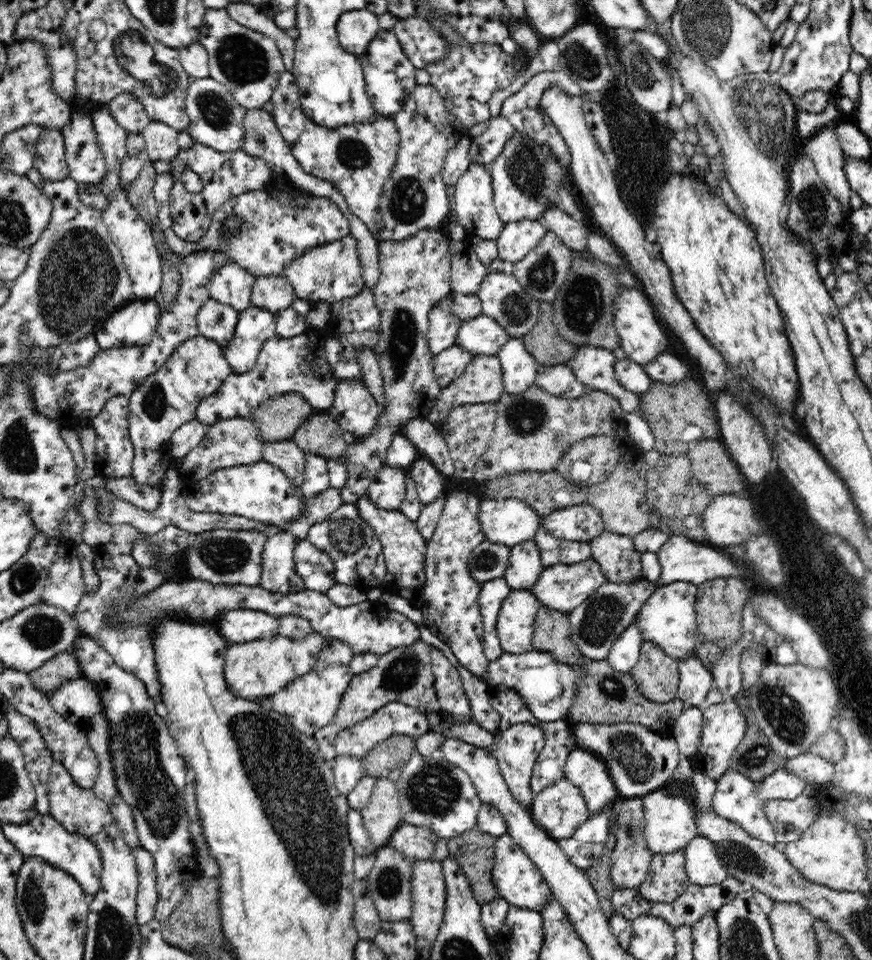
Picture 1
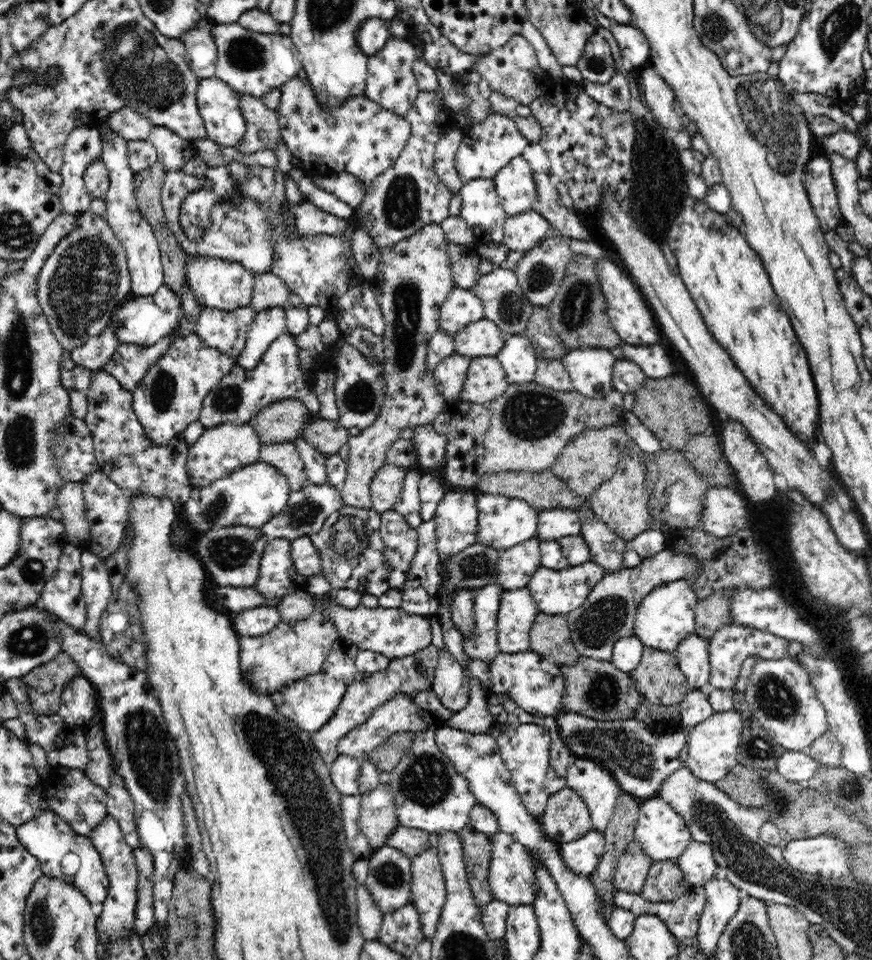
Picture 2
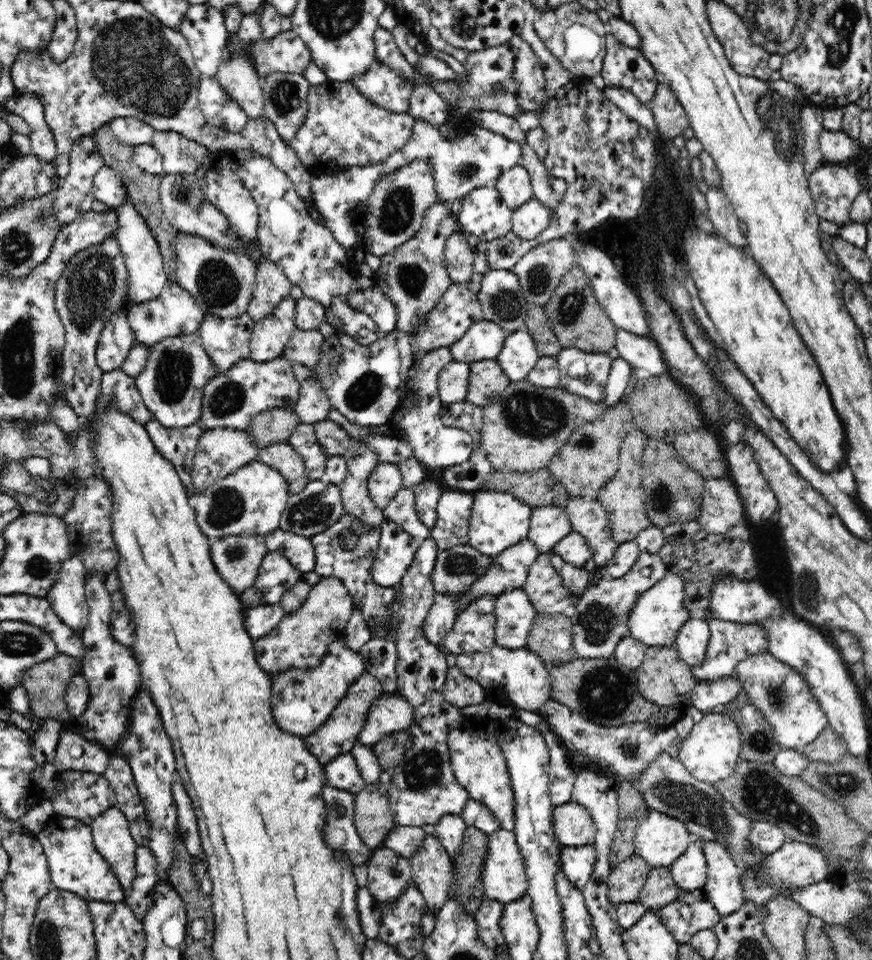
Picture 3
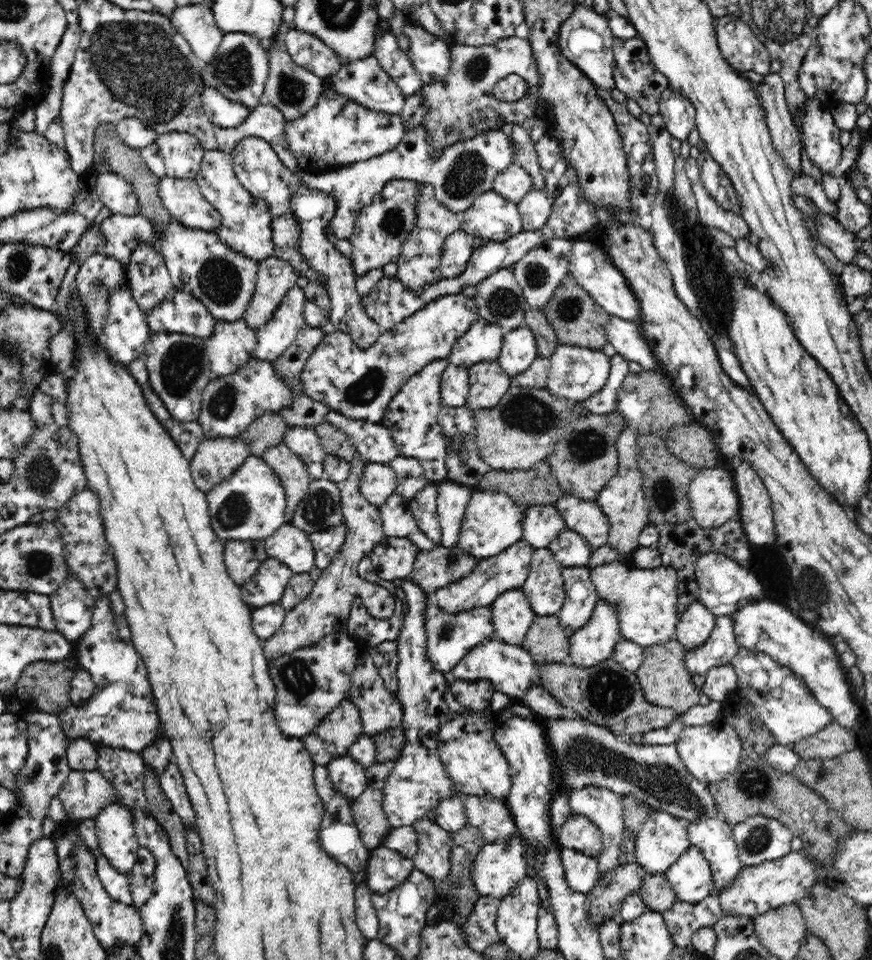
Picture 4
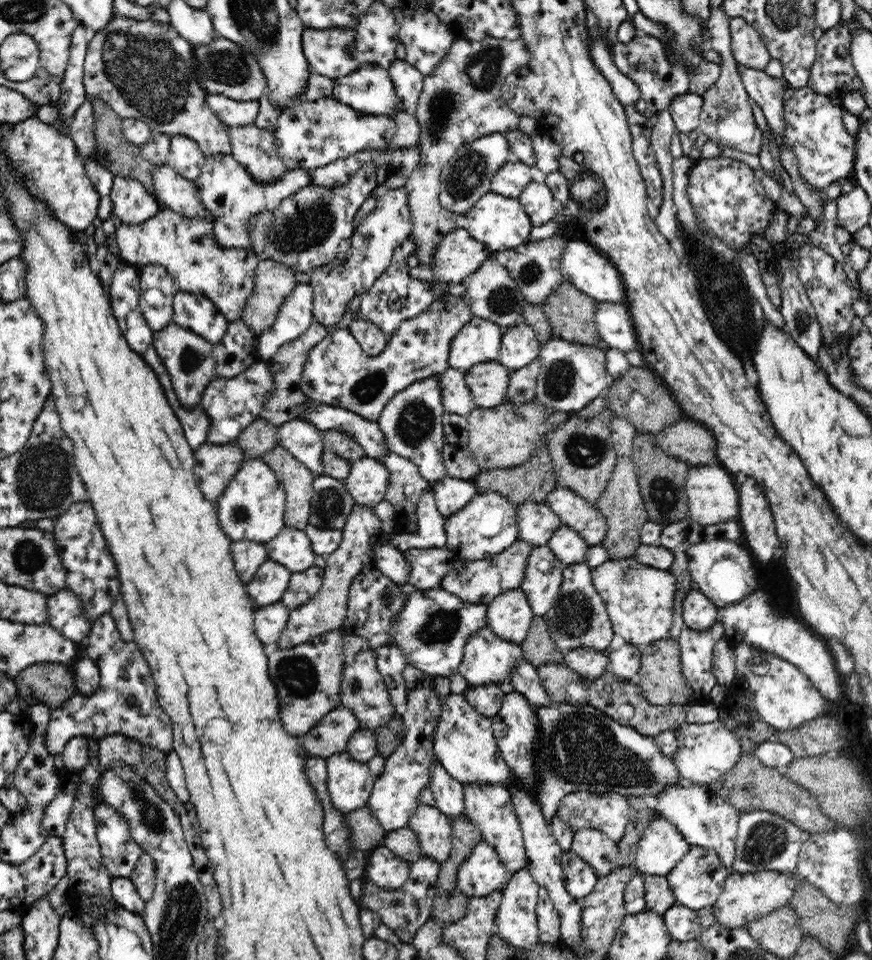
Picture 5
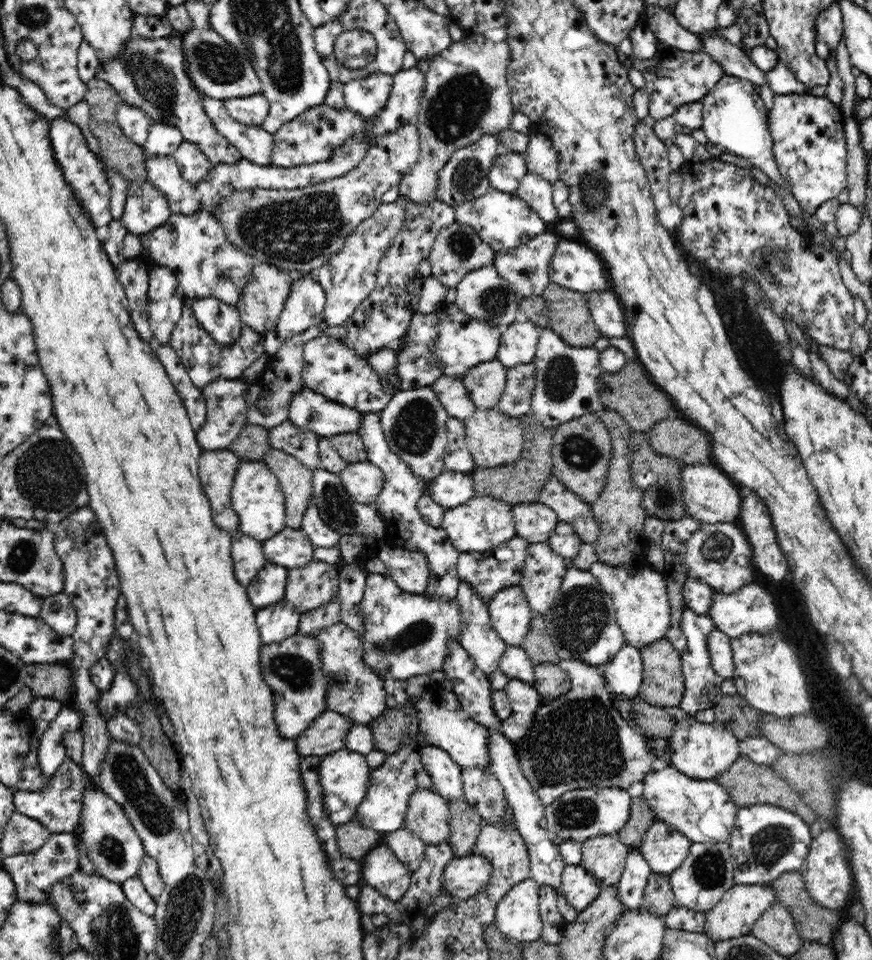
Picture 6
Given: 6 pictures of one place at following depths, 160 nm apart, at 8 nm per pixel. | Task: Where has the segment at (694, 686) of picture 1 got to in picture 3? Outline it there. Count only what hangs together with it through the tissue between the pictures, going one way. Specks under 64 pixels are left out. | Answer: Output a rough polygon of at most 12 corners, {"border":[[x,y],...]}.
{"border":[[692,616],[674,648],[690,669],[705,661],[709,623]]}

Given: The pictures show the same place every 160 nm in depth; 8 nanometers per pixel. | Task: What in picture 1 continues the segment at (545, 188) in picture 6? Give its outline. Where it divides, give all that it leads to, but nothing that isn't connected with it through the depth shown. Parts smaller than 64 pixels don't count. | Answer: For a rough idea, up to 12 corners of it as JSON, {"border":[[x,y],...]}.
{"border":[[526,219],[505,224],[492,243],[515,265],[538,246],[544,228]]}

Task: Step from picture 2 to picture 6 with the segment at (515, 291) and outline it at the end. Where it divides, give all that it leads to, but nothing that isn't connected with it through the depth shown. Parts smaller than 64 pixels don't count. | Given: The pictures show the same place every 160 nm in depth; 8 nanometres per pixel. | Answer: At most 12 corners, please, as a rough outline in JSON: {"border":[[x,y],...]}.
{"border":[[493,264],[467,272],[454,303],[500,329],[522,297]]}

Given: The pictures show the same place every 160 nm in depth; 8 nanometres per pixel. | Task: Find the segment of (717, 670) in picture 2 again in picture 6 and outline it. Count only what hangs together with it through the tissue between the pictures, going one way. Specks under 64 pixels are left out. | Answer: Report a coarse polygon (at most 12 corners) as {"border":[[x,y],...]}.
{"border":[[686,609],[680,653],[685,686],[679,707],[692,717],[713,709],[723,679],[714,671],[709,615]]}

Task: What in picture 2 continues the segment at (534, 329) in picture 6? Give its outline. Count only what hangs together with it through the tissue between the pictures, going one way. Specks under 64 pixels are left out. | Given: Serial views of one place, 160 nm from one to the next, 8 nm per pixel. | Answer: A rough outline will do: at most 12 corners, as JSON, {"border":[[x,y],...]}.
{"border":[[510,335],[497,355],[509,385],[533,383],[535,349]]}

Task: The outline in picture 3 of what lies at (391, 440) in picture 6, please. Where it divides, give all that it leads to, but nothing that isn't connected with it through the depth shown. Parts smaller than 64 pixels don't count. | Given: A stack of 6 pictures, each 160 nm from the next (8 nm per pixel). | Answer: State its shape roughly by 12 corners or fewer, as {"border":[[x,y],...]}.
{"border":[[450,347],[420,356],[416,404],[387,425],[427,471],[471,458],[470,433],[442,424],[438,378]]}

